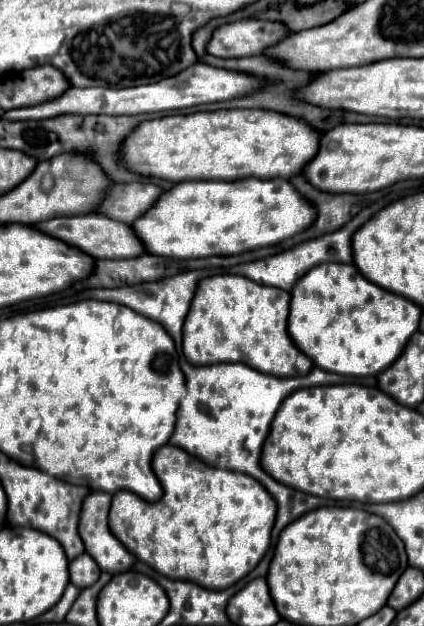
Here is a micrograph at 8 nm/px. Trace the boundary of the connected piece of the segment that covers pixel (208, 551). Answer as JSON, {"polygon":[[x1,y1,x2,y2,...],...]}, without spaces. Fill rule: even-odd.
{"polygon":[[163,445,157,449,153,459,155,475,163,487,163,497,157,503,147,503,137,495,121,491,113,495,109,529,123,543,123,547,163,577,199,583,205,589,225,589,253,571,269,547,269,537,275,523,275,501,267,495,267,491,263,491,263,485,237,471,213,469,173,445]]}

